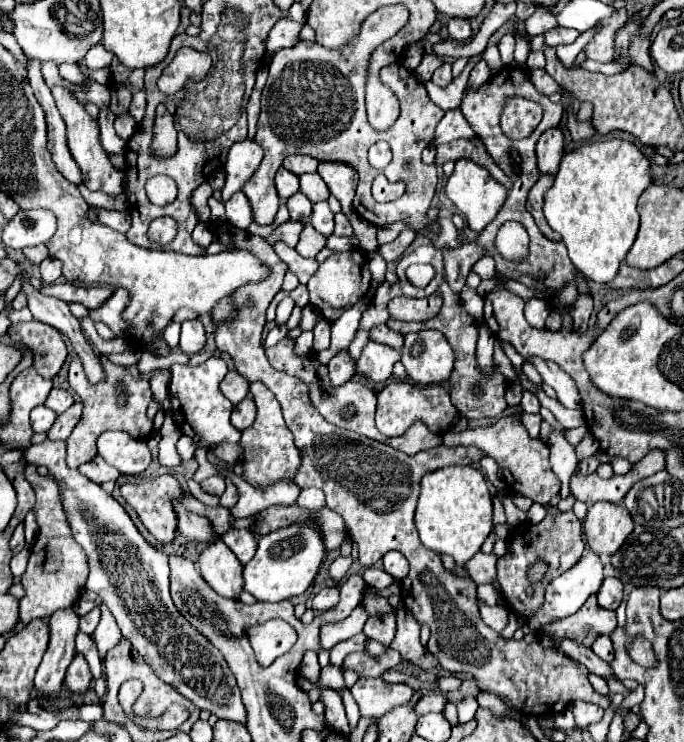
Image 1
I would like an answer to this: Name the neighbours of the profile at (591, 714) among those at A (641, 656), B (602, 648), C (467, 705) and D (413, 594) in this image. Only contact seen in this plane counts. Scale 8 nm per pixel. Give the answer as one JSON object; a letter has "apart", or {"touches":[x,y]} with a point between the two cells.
{"A":"apart","B":"apart","C":"apart","D":{"touches":[589,702]}}

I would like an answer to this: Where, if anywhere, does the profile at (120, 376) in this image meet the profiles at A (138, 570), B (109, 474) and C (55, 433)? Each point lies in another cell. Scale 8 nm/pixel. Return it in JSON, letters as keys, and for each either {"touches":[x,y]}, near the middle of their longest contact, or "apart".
{"A":{"touches":[66,456]},"B":{"touches":[87,461]},"C":{"touches":[79,419]}}

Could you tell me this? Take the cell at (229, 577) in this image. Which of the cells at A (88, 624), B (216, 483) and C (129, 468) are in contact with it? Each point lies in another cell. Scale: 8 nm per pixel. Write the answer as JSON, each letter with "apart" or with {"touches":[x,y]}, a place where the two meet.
{"A":"apart","B":"apart","C":"apart"}

